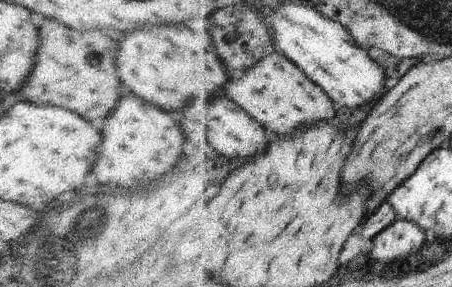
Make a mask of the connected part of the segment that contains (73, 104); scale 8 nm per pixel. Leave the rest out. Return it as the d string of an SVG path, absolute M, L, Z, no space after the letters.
M45 19L39 28L41 36L39 52L37 52L37 66L29 78L29 84L25 84L25 92L21 92L21 100L35 103L36 105L53 105L63 107L77 114L85 120L97 120L107 118L123 98L117 68L117 46L107 34L99 29L90 31L78 31L69 28L55 19Z

